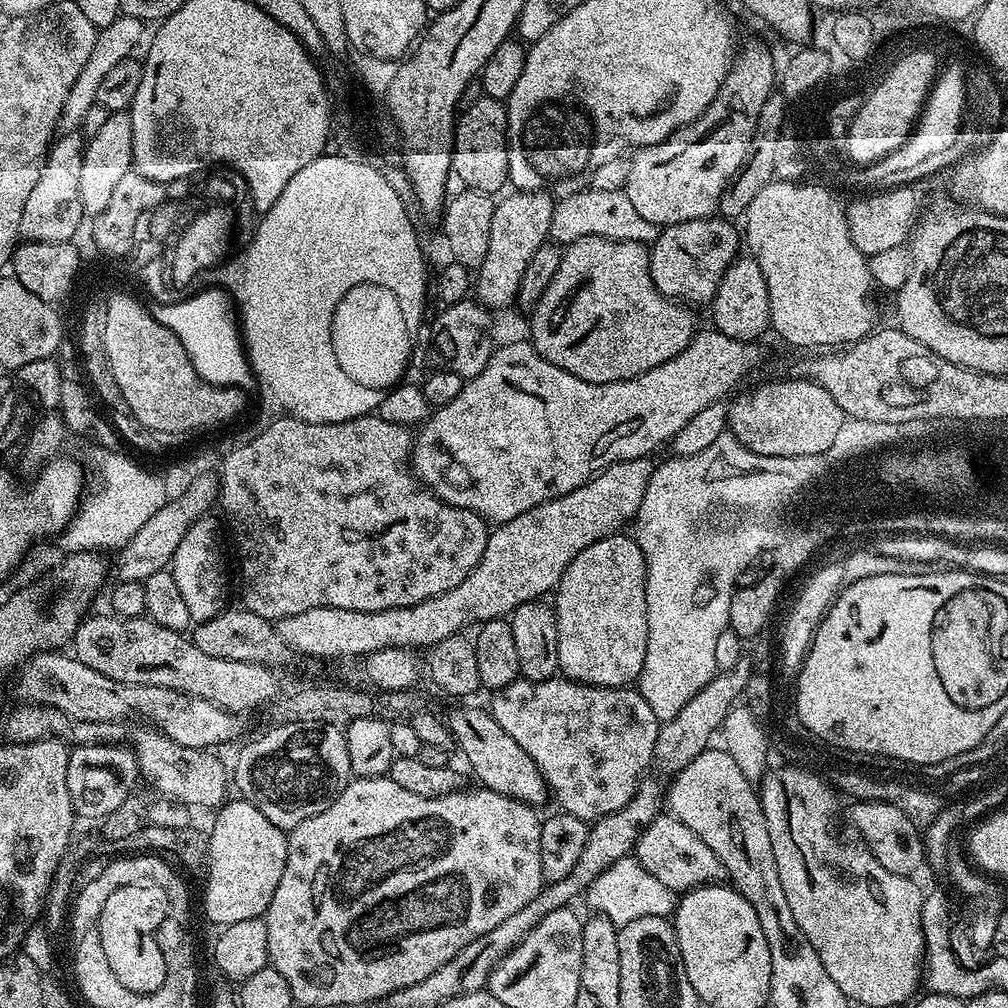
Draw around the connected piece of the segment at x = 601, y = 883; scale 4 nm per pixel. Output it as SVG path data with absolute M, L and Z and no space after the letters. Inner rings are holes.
M627 856L611 864L591 884L586 893L586 899L599 915L619 926L636 918L662 916L669 917L678 903L677 895L664 886L658 878L635 859Z

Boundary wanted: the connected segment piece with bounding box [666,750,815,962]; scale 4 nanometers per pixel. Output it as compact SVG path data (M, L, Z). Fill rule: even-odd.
M723 750L704 751L685 769L680 770L672 780L673 784L666 790L666 804L670 807L671 815L681 820L714 854L718 854L720 864L724 868L731 887L743 894L746 902L758 914L758 922L762 926L762 934L766 934L766 942L772 940L770 948L770 962L780 960L780 956L808 956L808 952L815 952L814 946L802 934L798 922L794 922L794 914L786 902L786 894L782 894L782 878L778 878L778 866L774 862L774 850L770 846L770 834L768 833L768 819L764 816L764 807L760 805L760 798L753 781L738 770L738 762L730 758L730 754Z

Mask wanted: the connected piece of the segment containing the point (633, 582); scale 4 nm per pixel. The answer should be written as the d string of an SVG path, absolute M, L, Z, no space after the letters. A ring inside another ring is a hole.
M624 535L607 536L594 542L594 546L586 546L586 550L582 550L582 554L578 554L574 558L574 562L570 562L570 566L566 566L564 579L558 585L558 593L560 592L560 608L558 604L560 660L558 668L569 680L579 680L581 684L595 684L600 688L621 688L640 679L643 659L646 658L646 642L648 641L648 615L646 614L646 590L644 589L644 579L648 576L648 564L644 561L642 550L636 545L635 539L631 535Z

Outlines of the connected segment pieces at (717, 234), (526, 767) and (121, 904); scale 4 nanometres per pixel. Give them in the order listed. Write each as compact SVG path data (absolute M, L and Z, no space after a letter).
M724 218L667 225L651 245L648 257L652 281L660 293L670 300L687 302L692 306L707 305L714 295L713 289L737 259L736 251L742 248L741 237L731 226Z
M456 708L446 716L446 723L452 732L455 747L460 747L461 754L468 759L473 774L480 779L479 783L483 787L533 806L540 806L544 799L549 799L548 783L542 778L538 766L530 758L530 754L526 754L526 750L522 750L518 742L514 742L514 738L510 738L510 734L506 734L502 726L498 726L491 711Z
M159 884L122 886L122 890L114 890L102 906L98 917L102 950L106 950L106 962L110 962L114 978L118 978L126 990L153 992L162 986L166 965L155 936L164 907L164 892Z

